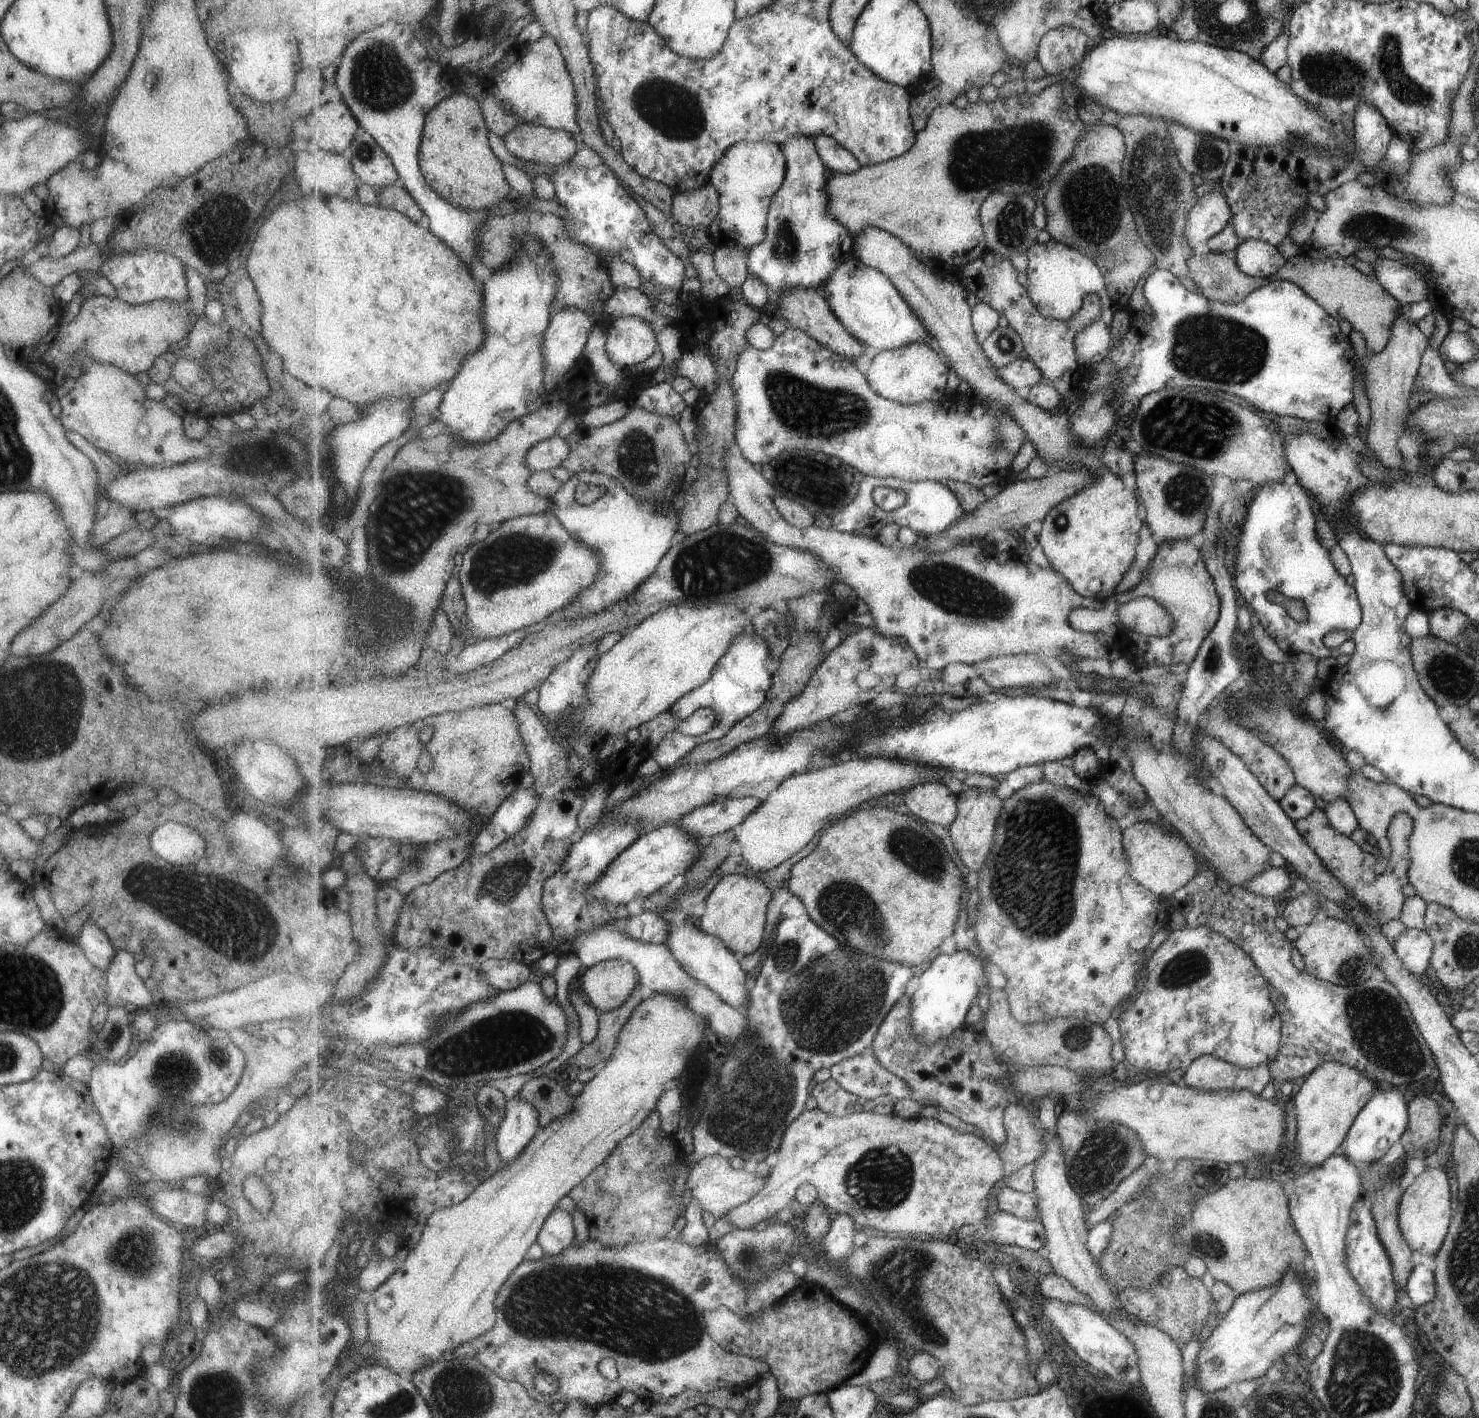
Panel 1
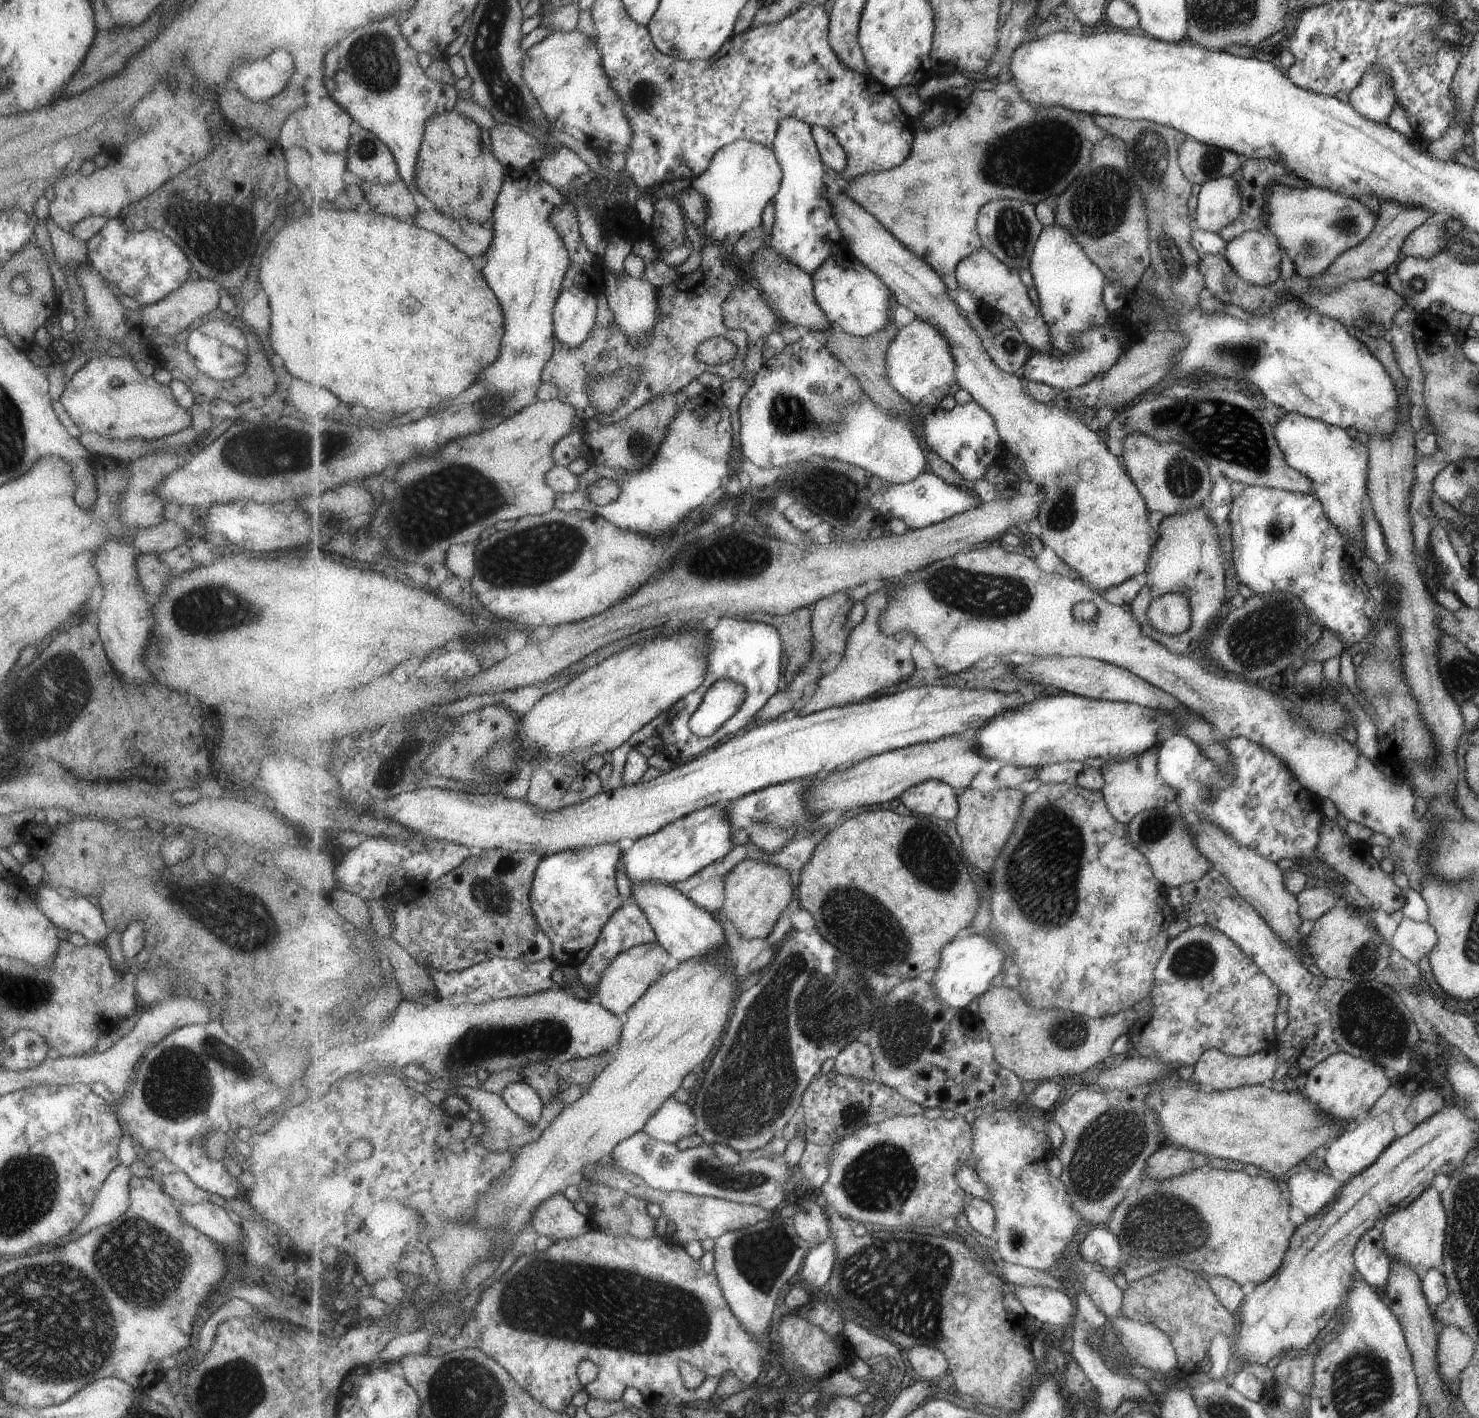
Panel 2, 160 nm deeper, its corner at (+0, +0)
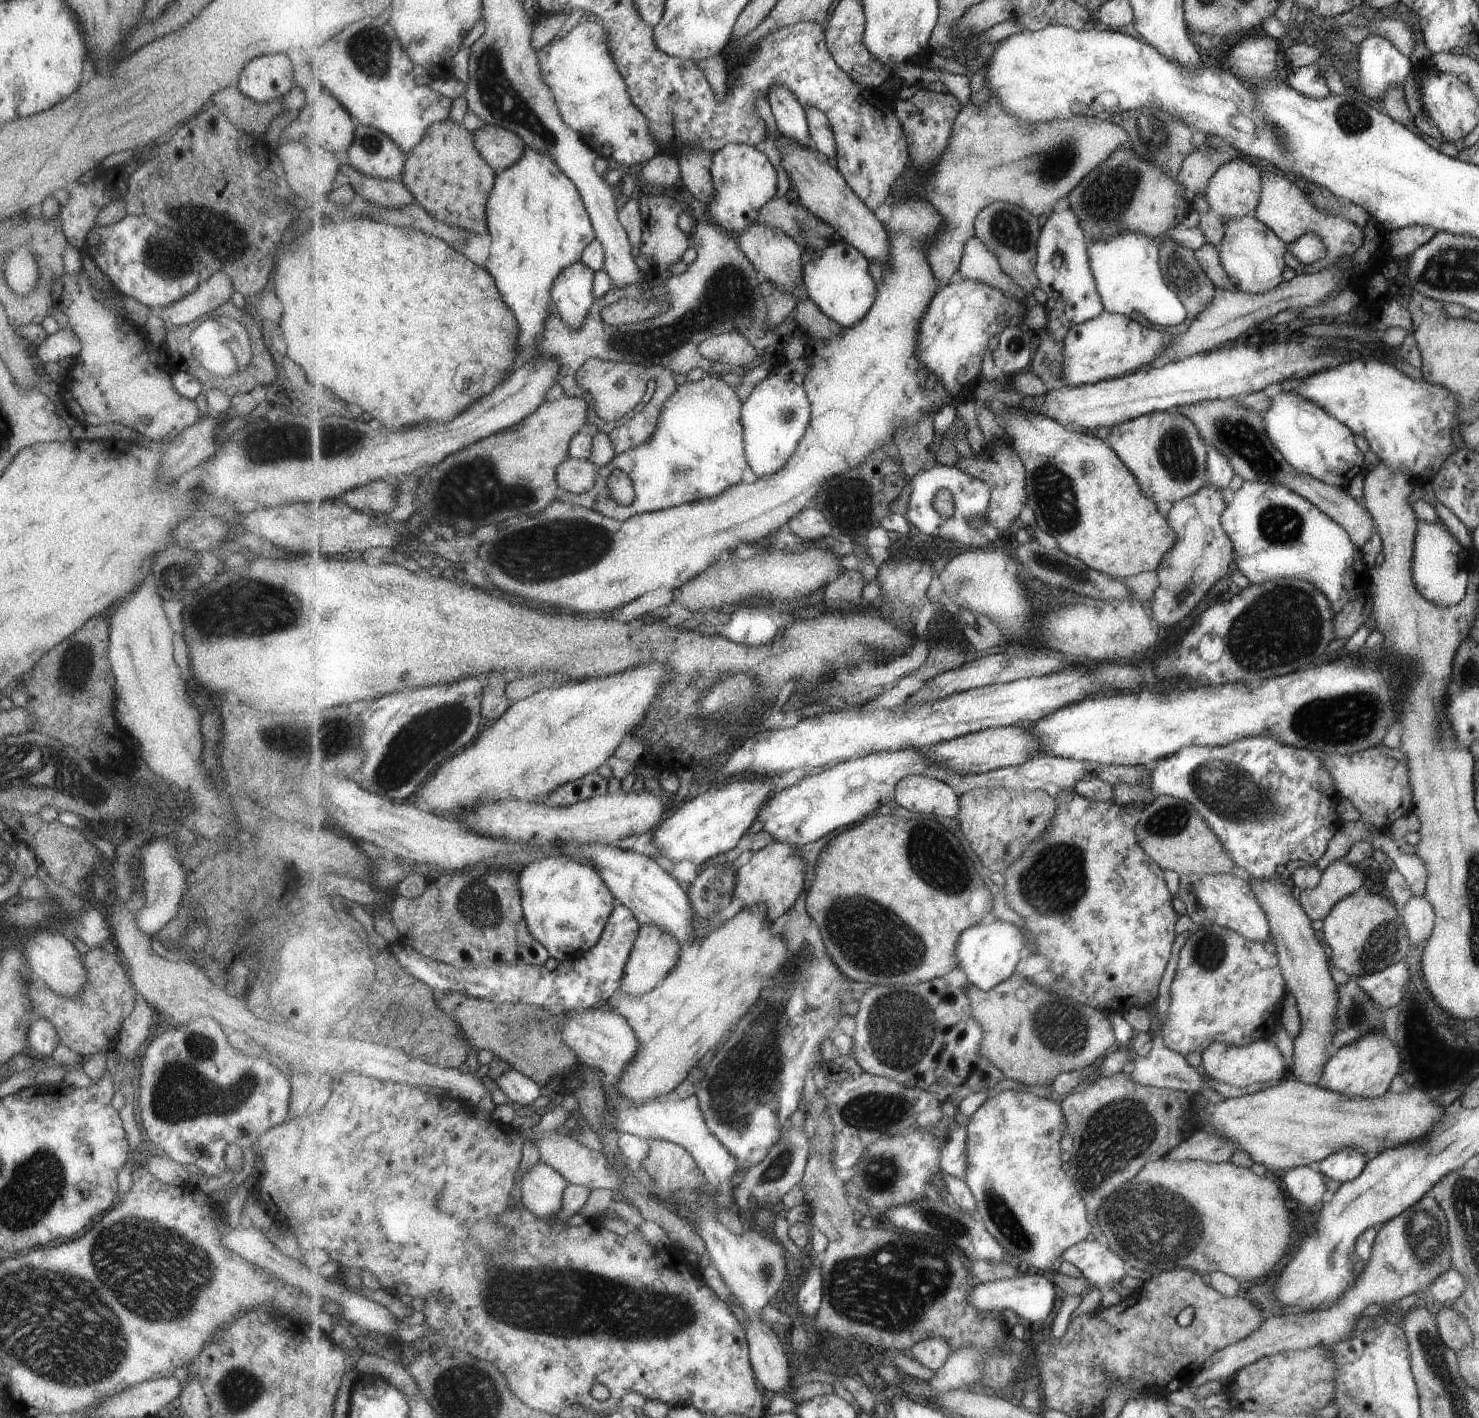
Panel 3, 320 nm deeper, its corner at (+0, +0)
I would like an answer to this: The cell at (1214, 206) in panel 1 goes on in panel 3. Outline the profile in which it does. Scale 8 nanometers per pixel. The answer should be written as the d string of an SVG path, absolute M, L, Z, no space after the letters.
M1239 157L1233 162L1223 165L1211 178L1209 185L1203 192L1207 202L1208 212L1221 219L1231 220L1252 214L1258 206L1258 197L1261 193L1262 172L1251 166L1249 159Z

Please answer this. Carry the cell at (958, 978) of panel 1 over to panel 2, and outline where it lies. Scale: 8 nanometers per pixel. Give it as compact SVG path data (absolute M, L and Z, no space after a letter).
M971 934L962 940L955 940L943 950L941 964L935 970L933 990L941 1002L953 1010L963 1010L975 998L985 995L991 988L991 980L1001 972L1005 964L1005 950L983 934Z

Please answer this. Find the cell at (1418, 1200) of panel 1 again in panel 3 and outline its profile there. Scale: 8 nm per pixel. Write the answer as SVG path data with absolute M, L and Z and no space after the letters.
M1423 1196L1409 1209L1383 1223L1374 1240L1370 1261L1357 1275L1355 1284L1333 1306L1309 1314L1266 1315L1261 1326L1257 1326L1247 1338L1211 1354L1187 1387L1192 1391L1211 1380L1228 1378L1244 1366L1281 1351L1305 1350L1316 1345L1328 1348L1339 1340L1348 1339L1349 1332L1356 1326L1357 1316L1366 1306L1376 1303L1396 1306L1400 1298L1412 1293L1418 1295L1419 1288L1430 1286L1439 1274L1451 1268L1450 1255L1446 1216L1433 1198Z

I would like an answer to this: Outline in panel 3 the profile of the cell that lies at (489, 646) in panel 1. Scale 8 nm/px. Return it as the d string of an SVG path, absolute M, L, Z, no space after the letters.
M469 676L458 682L419 686L379 698L373 710L361 716L365 722L361 738L365 766L353 781L369 782L360 785L383 799L406 802L441 762L452 759L475 742L483 720L481 702L485 686L483 677Z

